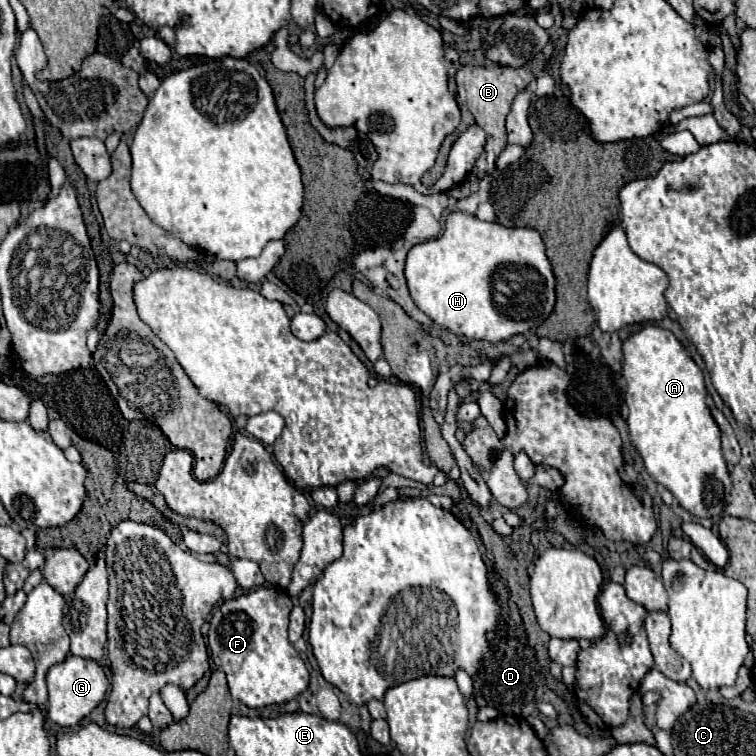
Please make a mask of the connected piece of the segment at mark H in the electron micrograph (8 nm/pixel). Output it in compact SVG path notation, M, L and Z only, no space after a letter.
M451 213L441 237L415 245L407 255L407 285L415 305L447 333L477 341L499 343L537 329L555 307L555 275L545 255L545 245L535 229L509 229L499 223L485 223L469 213Z

